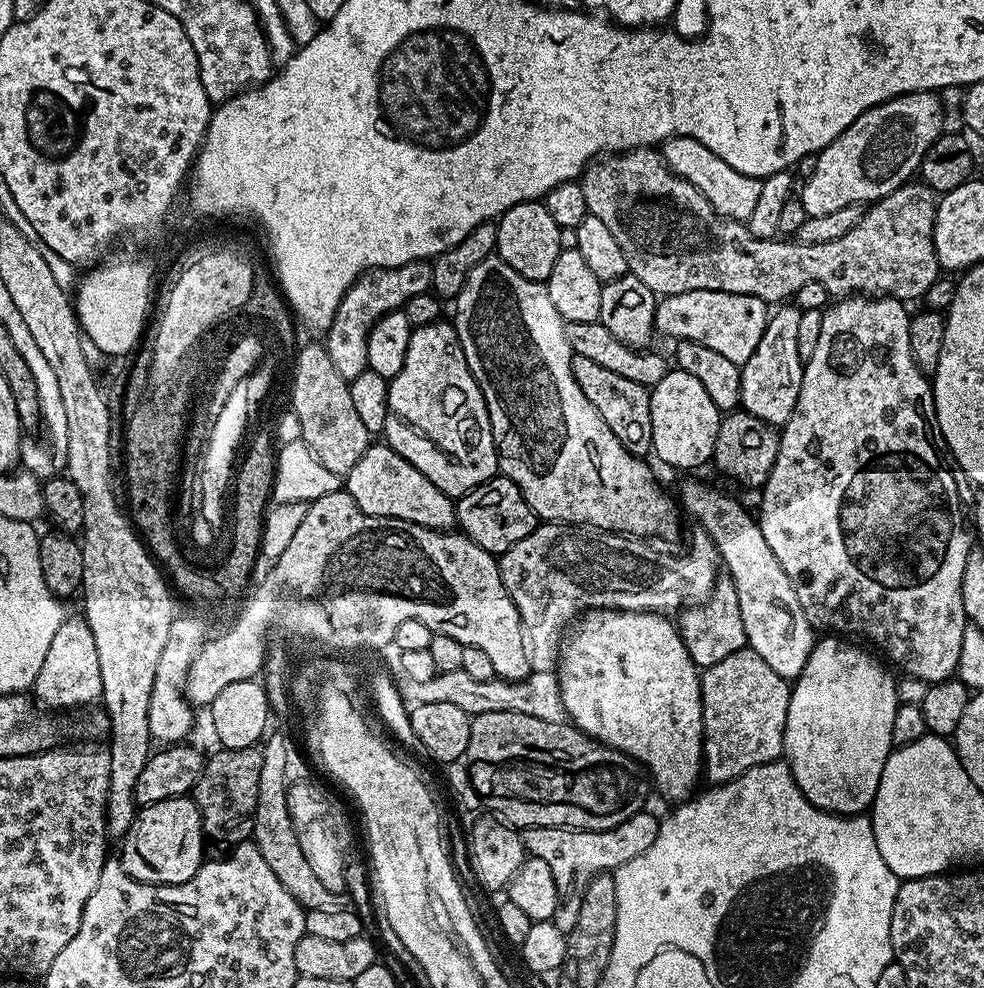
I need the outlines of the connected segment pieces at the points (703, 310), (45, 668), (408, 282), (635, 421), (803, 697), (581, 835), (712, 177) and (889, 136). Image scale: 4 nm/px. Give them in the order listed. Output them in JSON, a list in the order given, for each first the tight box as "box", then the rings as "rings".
[{"box":[656,290,770,365],"rings":[[[690,290],[663,297],[656,305],[656,332],[673,336],[673,341],[693,340],[696,344],[723,354],[730,362],[744,365],[758,350],[768,325],[770,305],[767,300],[750,294],[730,294],[722,290]]]},{"box":[35,615,102,710],"rings":[[[69,615],[62,626],[58,626],[50,641],[50,650],[46,650],[46,658],[42,658],[42,670],[36,675],[35,692],[35,699],[48,710],[84,710],[101,699],[102,670],[98,670],[98,650],[94,646],[94,634],[90,634],[90,626],[83,615]]]},{"box":[322,261,432,381],"rings":[[[429,261],[406,262],[406,266],[393,268],[372,268],[353,282],[350,290],[338,302],[334,322],[328,327],[322,343],[330,354],[330,362],[346,381],[358,378],[358,374],[368,371],[366,362],[366,338],[370,338],[372,324],[378,322],[388,312],[403,309],[411,296],[432,292],[432,265]]]},{"box":[572,355,652,457],"rings":[[[578,355],[572,357],[572,373],[574,382],[578,382],[582,394],[586,394],[594,410],[602,414],[602,422],[606,422],[606,426],[614,430],[622,446],[626,446],[626,450],[634,456],[647,457],[652,452],[649,389],[638,382],[630,382],[630,378],[621,378],[603,366],[597,366],[590,358]]]},{"box":[784,634,897,816],"rings":[[[835,634],[825,635],[817,639],[812,645],[812,653],[802,670],[802,674],[796,677],[791,685],[792,697],[790,698],[790,710],[786,714],[786,730],[784,731],[784,751],[786,753],[786,763],[789,770],[794,774],[794,782],[798,790],[805,796],[811,804],[818,806],[822,810],[831,812],[837,816],[858,816],[867,813],[876,800],[878,782],[882,778],[882,770],[888,761],[888,755],[894,750],[892,735],[894,734],[894,714],[896,713],[896,686],[897,677],[892,677],[874,657],[871,651],[849,642]]]},{"box":[524,810,660,934],"rings":[[[642,810],[617,828],[601,832],[582,832],[575,828],[525,828],[524,850],[528,856],[537,856],[550,866],[554,874],[554,886],[558,886],[558,900],[554,906],[551,920],[558,930],[567,934],[574,930],[574,922],[578,922],[578,910],[582,906],[582,896],[599,872],[612,872],[620,865],[630,862],[630,858],[638,858],[642,850],[650,846],[658,838],[660,820],[652,817],[648,810]]]},{"box":[662,136,762,222],"rings":[[[675,136],[665,140],[662,145],[662,155],[675,176],[690,182],[714,206],[719,216],[728,216],[731,220],[747,222],[754,206],[758,203],[758,194],[762,194],[762,183],[757,177],[738,174],[728,163],[722,162],[718,154],[706,150],[702,142],[694,142],[694,138]]]},{"box":[798,92,945,214],"rings":[[[911,92],[890,98],[862,114],[844,131],[830,146],[826,146],[818,154],[817,169],[803,181],[804,189],[799,189],[798,199],[806,206],[806,214],[830,214],[834,210],[842,210],[842,206],[851,204],[867,205],[869,202],[881,200],[886,194],[898,190],[909,183],[917,175],[926,150],[945,131],[944,108],[940,105],[936,92]]]}]

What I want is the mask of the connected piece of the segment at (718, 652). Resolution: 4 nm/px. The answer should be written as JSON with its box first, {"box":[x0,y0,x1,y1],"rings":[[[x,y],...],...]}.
{"box":[678,574,748,670],"rings":[[[727,574],[717,575],[712,593],[701,604],[685,607],[679,613],[678,627],[690,658],[700,670],[714,666],[714,662],[722,662],[722,658],[730,658],[730,654],[745,648],[748,642],[746,626],[742,623],[742,610],[738,610],[734,578]]]}

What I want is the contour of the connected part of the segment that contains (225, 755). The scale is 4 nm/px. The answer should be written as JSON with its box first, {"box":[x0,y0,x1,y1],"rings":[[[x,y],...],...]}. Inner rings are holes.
{"box":[194,747,264,846],"rings":[[[259,747],[226,748],[207,757],[194,789],[194,799],[209,841],[235,846],[252,836],[252,823],[258,806],[258,782],[262,778],[264,753]]]}

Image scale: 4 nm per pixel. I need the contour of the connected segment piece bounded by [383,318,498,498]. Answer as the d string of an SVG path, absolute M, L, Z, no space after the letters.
M441 318L433 323L412 329L410 346L406 350L406 362L402 362L402 370L388 386L388 410L393 417L396 417L398 410L402 410L404 404L408 404L408 396L416 398L418 394L446 394L446 396L458 396L458 398L474 398L476 410L478 410L478 420L482 426L482 442L480 448L476 448L476 468L470 470L452 470L452 464L448 462L448 456L440 452L440 448L424 448L424 444L430 444L426 440L416 438L416 426L404 426L401 420L390 418L386 422L383 435L387 443L410 466L414 466L438 490L442 490L447 496L459 498L471 488L477 488L487 480L492 479L498 472L498 453L496 443L492 437L492 427L490 426L490 414L486 410L484 395L478 386L478 382L470 374L470 366L466 362L466 354L460 345L460 339L456 333L455 323L446 322L447 319Z

